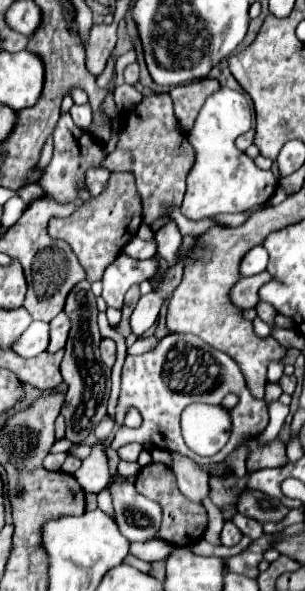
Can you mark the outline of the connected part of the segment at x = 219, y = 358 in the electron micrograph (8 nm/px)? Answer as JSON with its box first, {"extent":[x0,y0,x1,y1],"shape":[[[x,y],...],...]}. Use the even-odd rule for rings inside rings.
{"extent":[110,334,268,462],"shape":[[[168,334],[160,340],[160,344],[142,356],[126,356],[124,368],[122,368],[122,392],[116,406],[116,424],[120,426],[110,442],[110,448],[118,450],[124,444],[138,442],[148,444],[152,442],[160,450],[176,452],[182,456],[188,456],[192,460],[198,460],[196,456],[182,440],[180,432],[180,414],[188,404],[220,404],[224,396],[236,394],[238,404],[230,412],[232,416],[232,436],[228,444],[214,456],[204,458],[200,462],[220,462],[224,460],[236,446],[240,446],[246,438],[260,434],[268,426],[268,408],[264,400],[252,398],[252,394],[246,390],[244,374],[240,366],[224,352],[214,350],[210,344],[202,342],[200,338],[192,334]],[[136,406],[142,414],[142,426],[140,428],[126,428],[124,426],[124,414],[126,408]]]}

